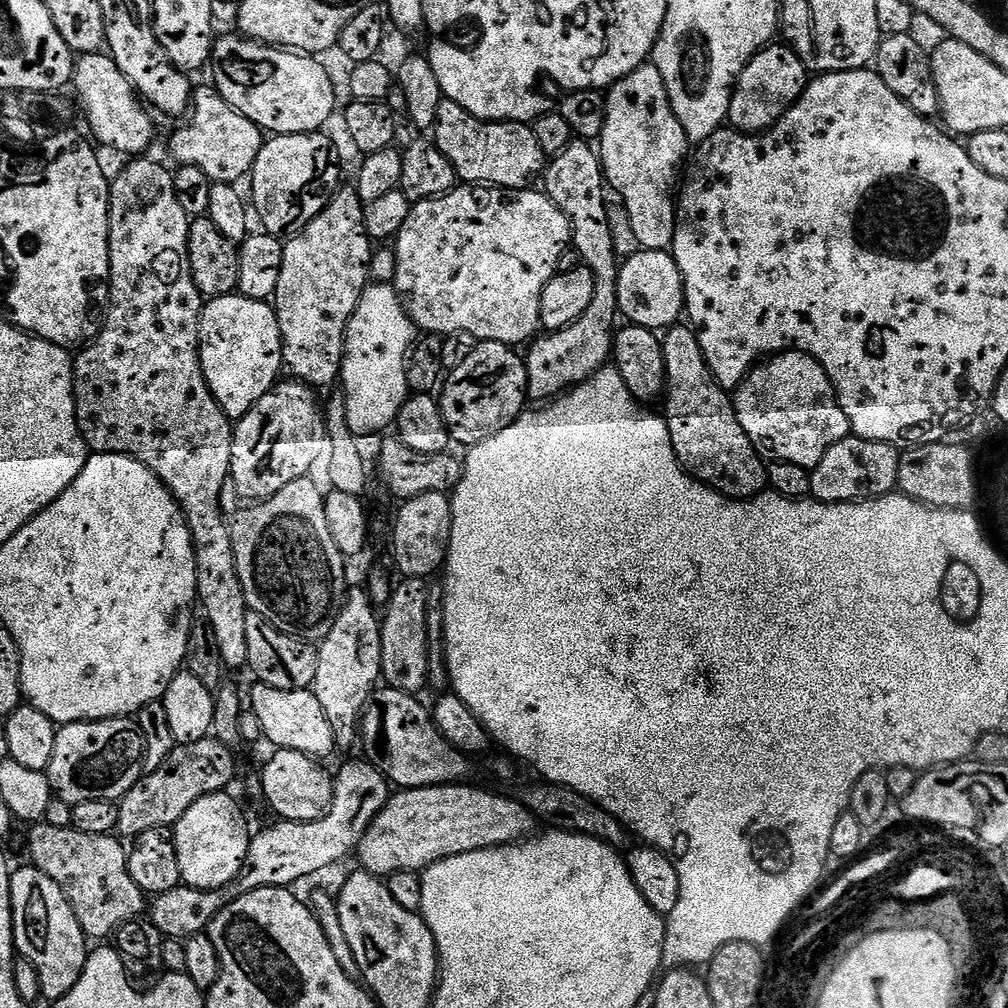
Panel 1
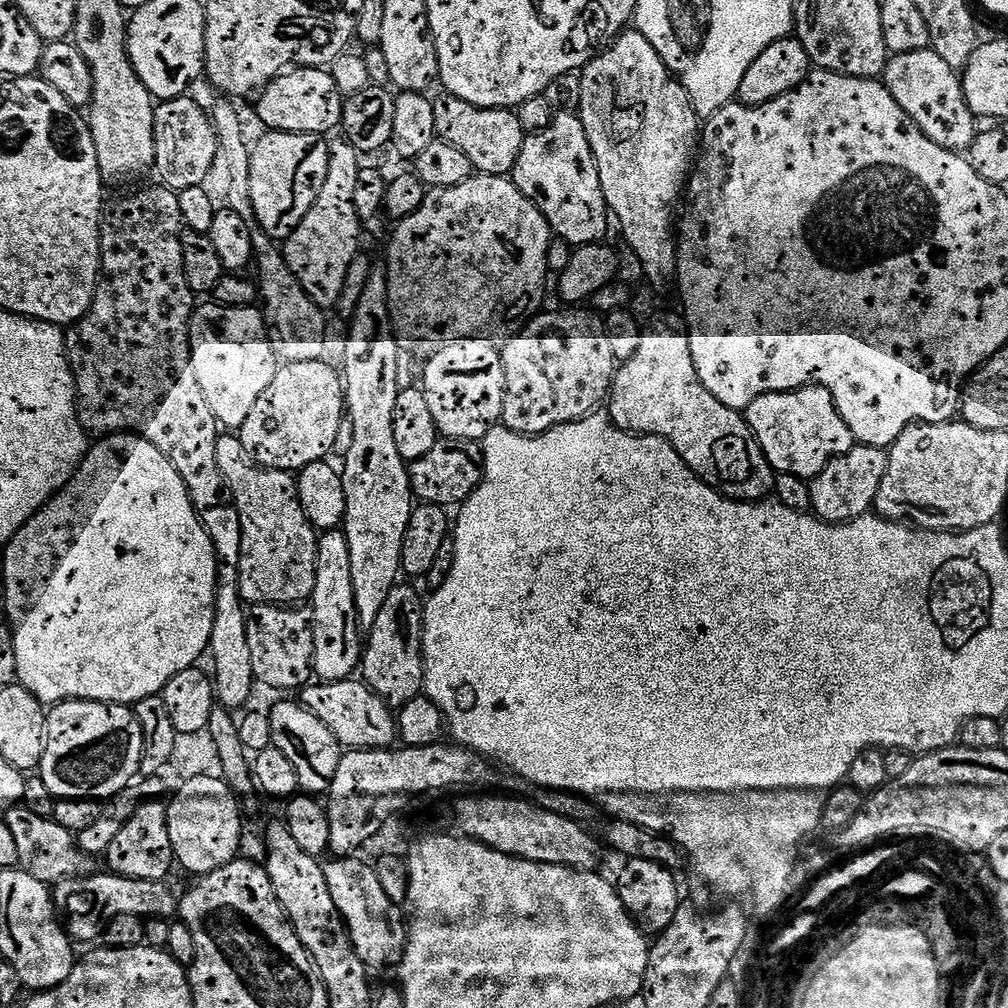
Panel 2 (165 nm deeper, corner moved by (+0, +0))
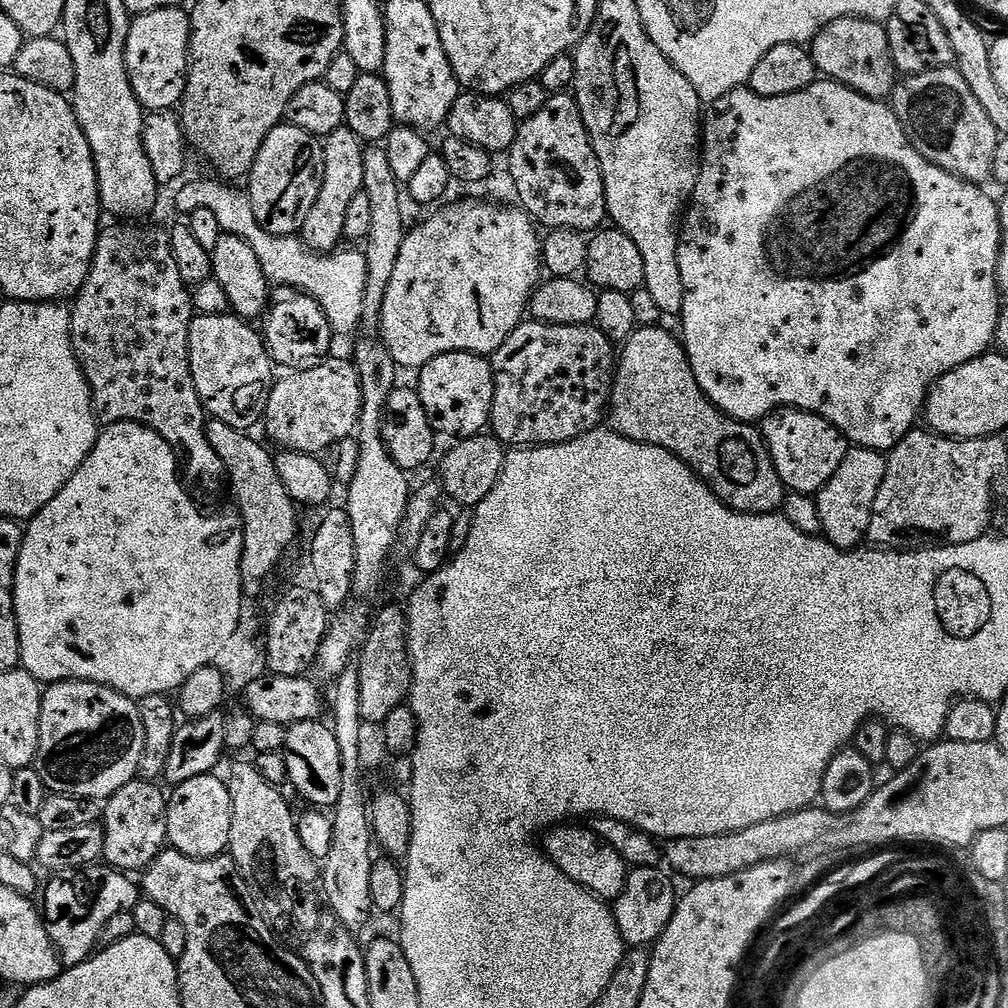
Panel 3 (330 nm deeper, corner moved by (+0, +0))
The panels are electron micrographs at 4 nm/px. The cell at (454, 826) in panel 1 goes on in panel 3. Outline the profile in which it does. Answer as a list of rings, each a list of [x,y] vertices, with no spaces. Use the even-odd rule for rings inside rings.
[[[575,824],[557,825],[549,829],[542,840],[542,850],[552,864],[558,866],[565,879],[582,885],[592,895],[606,902],[615,901],[625,888],[629,869],[625,860],[612,846],[601,839],[589,827],[580,828]]]

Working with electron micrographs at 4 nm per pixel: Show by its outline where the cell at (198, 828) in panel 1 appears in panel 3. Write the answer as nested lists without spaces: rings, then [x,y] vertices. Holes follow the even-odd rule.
[[[209,774],[190,778],[190,782],[182,782],[171,789],[168,796],[168,844],[177,848],[182,854],[199,860],[209,860],[215,856],[223,856],[229,851],[231,830],[231,794],[228,792],[227,783],[219,780],[219,775]]]

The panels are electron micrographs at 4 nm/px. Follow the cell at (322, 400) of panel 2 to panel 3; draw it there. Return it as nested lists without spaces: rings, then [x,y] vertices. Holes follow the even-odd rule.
[[[332,356],[279,379],[273,385],[263,423],[281,449],[319,455],[357,431],[361,404],[361,378],[355,363]]]

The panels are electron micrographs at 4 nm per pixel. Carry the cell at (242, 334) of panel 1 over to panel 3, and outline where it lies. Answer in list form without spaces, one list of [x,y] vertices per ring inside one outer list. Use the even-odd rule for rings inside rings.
[[[235,314],[224,316],[193,315],[192,325],[188,331],[188,353],[190,354],[190,370],[194,378],[194,386],[204,404],[204,411],[213,420],[226,422],[226,426],[234,426],[234,430],[248,432],[257,423],[263,421],[267,402],[274,385],[272,368],[274,361],[269,356],[265,339],[259,331],[256,332],[251,323],[241,320]]]

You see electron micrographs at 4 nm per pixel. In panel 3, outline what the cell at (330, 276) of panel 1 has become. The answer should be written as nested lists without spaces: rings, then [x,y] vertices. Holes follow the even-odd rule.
[[[345,126],[336,132],[331,132],[323,141],[323,146],[322,190],[318,190],[318,202],[314,202],[314,210],[310,210],[310,214],[306,214],[302,233],[304,244],[316,254],[335,253],[341,247],[350,202],[364,190],[365,145],[362,141]]]

